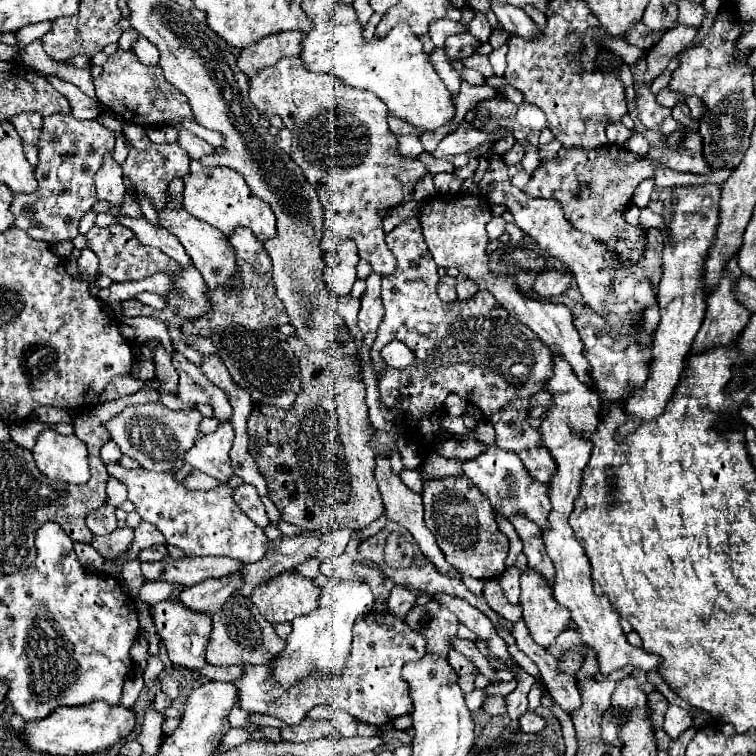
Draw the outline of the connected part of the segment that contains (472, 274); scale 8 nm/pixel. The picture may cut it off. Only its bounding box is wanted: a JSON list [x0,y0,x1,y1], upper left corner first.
[420,194,592,386]

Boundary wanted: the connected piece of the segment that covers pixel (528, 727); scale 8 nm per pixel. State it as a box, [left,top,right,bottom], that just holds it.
[520,712,546,734]

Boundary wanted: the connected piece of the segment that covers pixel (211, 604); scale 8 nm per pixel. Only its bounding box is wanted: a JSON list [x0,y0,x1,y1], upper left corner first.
[180,572,244,614]

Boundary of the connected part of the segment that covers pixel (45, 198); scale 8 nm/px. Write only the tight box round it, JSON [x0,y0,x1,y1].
[14,114,114,244]

